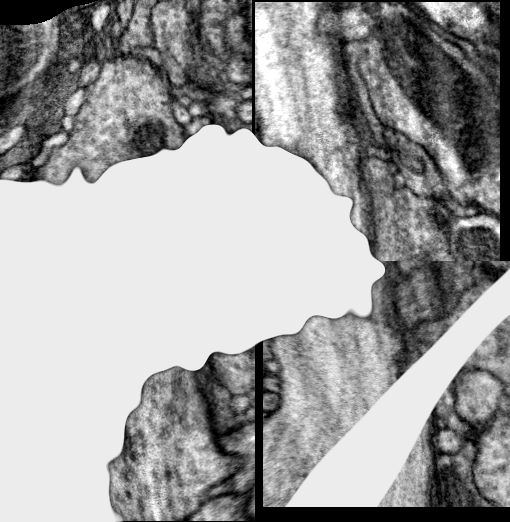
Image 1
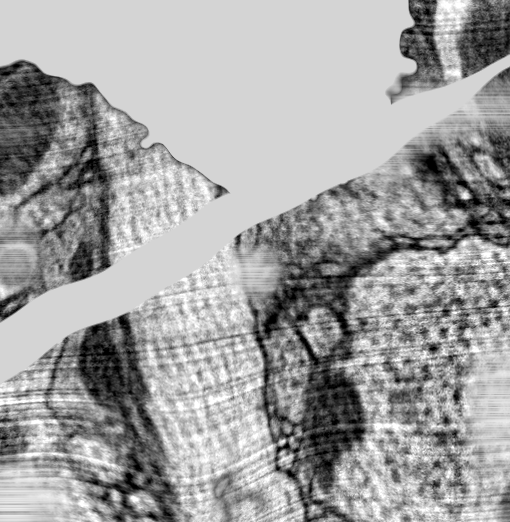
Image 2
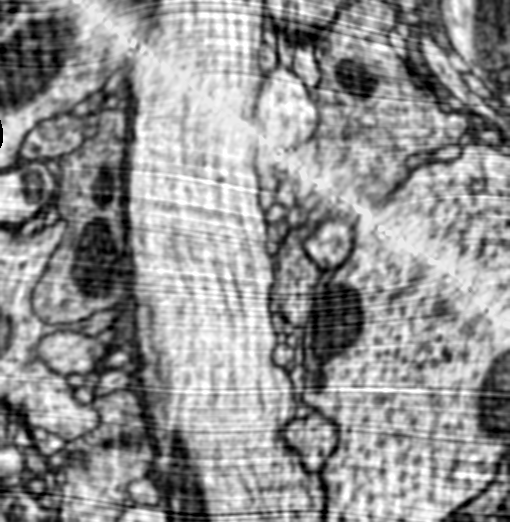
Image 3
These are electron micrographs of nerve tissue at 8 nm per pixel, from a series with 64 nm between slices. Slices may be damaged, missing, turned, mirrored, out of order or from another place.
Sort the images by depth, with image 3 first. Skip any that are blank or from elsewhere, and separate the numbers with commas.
3, 2, 1

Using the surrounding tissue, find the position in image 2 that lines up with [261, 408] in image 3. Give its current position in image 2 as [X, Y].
[272, 517]

